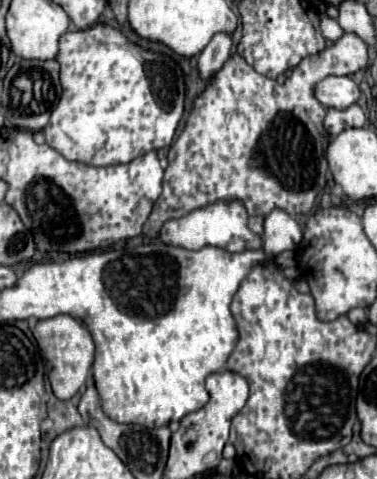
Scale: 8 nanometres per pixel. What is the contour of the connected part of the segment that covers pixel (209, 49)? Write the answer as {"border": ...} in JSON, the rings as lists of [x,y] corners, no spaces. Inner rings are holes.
{"border":[[[215,34],[197,58],[199,78],[211,80],[221,70],[225,60],[229,58],[231,48],[233,48],[233,38],[229,34]]]}

